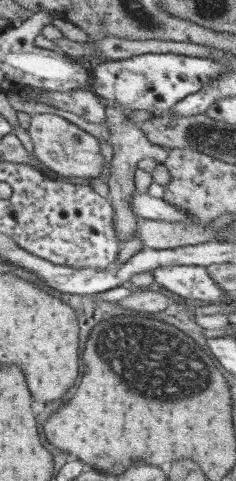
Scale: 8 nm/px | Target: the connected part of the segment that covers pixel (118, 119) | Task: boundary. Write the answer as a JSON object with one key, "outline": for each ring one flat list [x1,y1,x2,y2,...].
{"outline":[[104,104,106,121,109,123,109,130,111,138,109,143,113,147,113,158,111,159,111,173,106,178,109,185,108,200,113,206,114,223,117,230,117,239,120,243,124,243,135,235,139,229,137,215,133,210,133,194,135,193,134,173,138,165,138,161,142,159,156,159,156,161,163,163,169,156,168,151,162,146,154,145,148,141,144,132,138,127,138,124,128,120,128,111,121,109,121,107,109,107]]}

